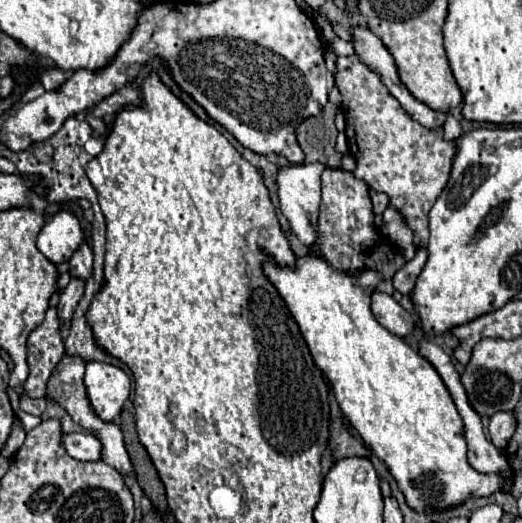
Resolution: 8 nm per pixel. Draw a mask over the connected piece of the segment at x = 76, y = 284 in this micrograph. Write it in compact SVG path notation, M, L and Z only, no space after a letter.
M72 278L70 284L64 288L64 292L60 296L60 302L58 302L58 316L60 316L62 324L64 324L64 328L68 328L70 316L72 316L76 304L78 304L78 300L82 298L82 294L84 294L82 278Z

